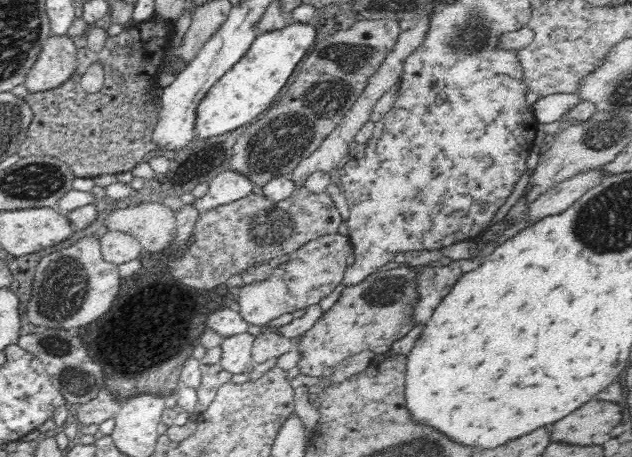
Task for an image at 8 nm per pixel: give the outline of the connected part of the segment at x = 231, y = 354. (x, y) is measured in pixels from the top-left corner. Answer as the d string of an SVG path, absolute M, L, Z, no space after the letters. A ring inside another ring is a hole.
M249 333L222 337L222 343L219 346L222 350L220 365L232 375L251 372L255 366L252 357L254 340L255 335Z

